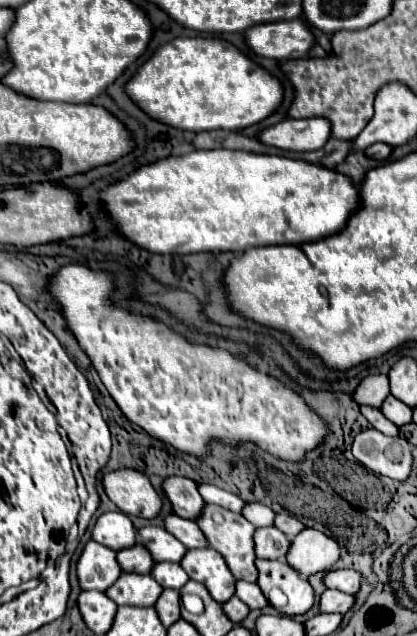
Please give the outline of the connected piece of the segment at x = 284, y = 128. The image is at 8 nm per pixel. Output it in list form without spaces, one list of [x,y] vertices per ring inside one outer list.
[[[284,119],[258,133],[258,141],[282,151],[316,151],[330,137],[326,119]]]

